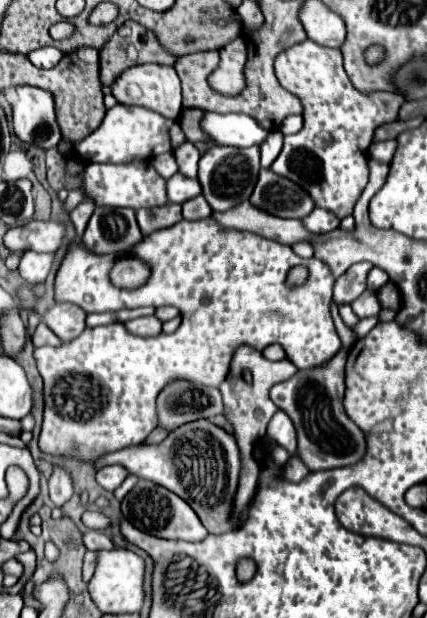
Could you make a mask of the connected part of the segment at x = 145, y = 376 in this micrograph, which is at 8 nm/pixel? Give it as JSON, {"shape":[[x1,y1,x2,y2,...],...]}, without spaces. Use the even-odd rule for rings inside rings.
{"shape":[[210,216,194,222,180,220,174,228,152,232,150,236,144,236,132,250,134,256,150,264,152,276,138,290,120,290,114,288,108,278,110,266,114,266,118,254,98,256,96,252,86,250,82,242,70,242,66,256,62,258,56,272,54,300,76,304,86,312,114,312,136,306,174,306,180,310,182,322,174,334,160,334,156,338,138,338,128,334,122,324,110,324,86,328,76,340,58,348,36,348,34,360,40,376,44,378,44,422,38,444,40,450,46,454,90,462,108,452,144,442,156,426,154,400,158,392,168,382,178,378,206,386,222,384,222,380,228,376,230,360,238,346,246,344,262,352,266,346,278,342,296,368,314,368,318,364,324,364,342,346,330,316,334,286,334,276,330,274,330,268,314,258,298,258,290,246,254,236,250,232,218,228,218,224,214,224,214,218],[294,266,306,266,310,272,308,280,300,286,286,284,286,276]]}

